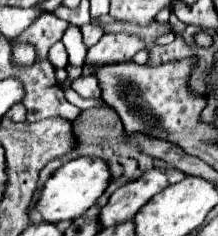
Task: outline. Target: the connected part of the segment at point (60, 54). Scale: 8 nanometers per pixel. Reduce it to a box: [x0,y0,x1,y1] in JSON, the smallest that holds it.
[48,42,68,68]

